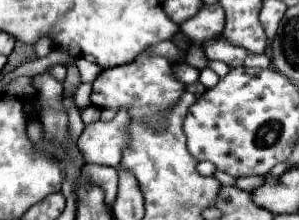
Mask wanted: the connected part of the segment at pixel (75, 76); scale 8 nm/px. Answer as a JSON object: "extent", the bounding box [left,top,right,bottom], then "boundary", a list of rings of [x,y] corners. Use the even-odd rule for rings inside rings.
{"extent":[64,65,80,93],"boundary":[[[68,65],[66,69],[68,69],[68,73],[66,73],[66,79],[64,79],[64,91],[74,93],[74,89],[80,85],[80,73],[78,73],[76,65]]]}

